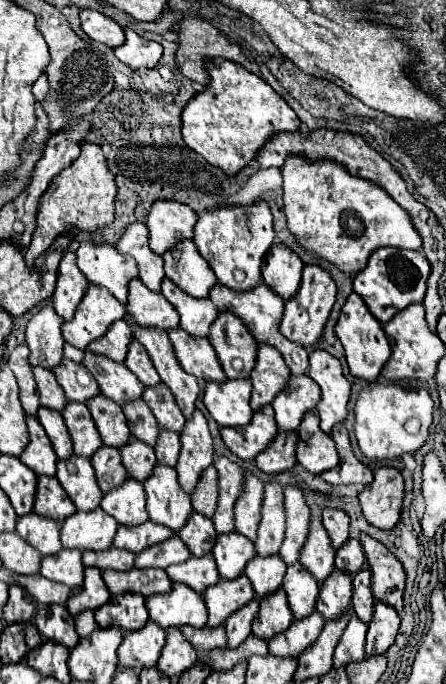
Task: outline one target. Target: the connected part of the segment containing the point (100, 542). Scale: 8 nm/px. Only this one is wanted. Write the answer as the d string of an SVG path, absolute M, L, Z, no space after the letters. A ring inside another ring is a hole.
M102 508L90 512L74 512L62 522L60 538L64 548L78 550L106 550L112 546L118 522L102 512Z

